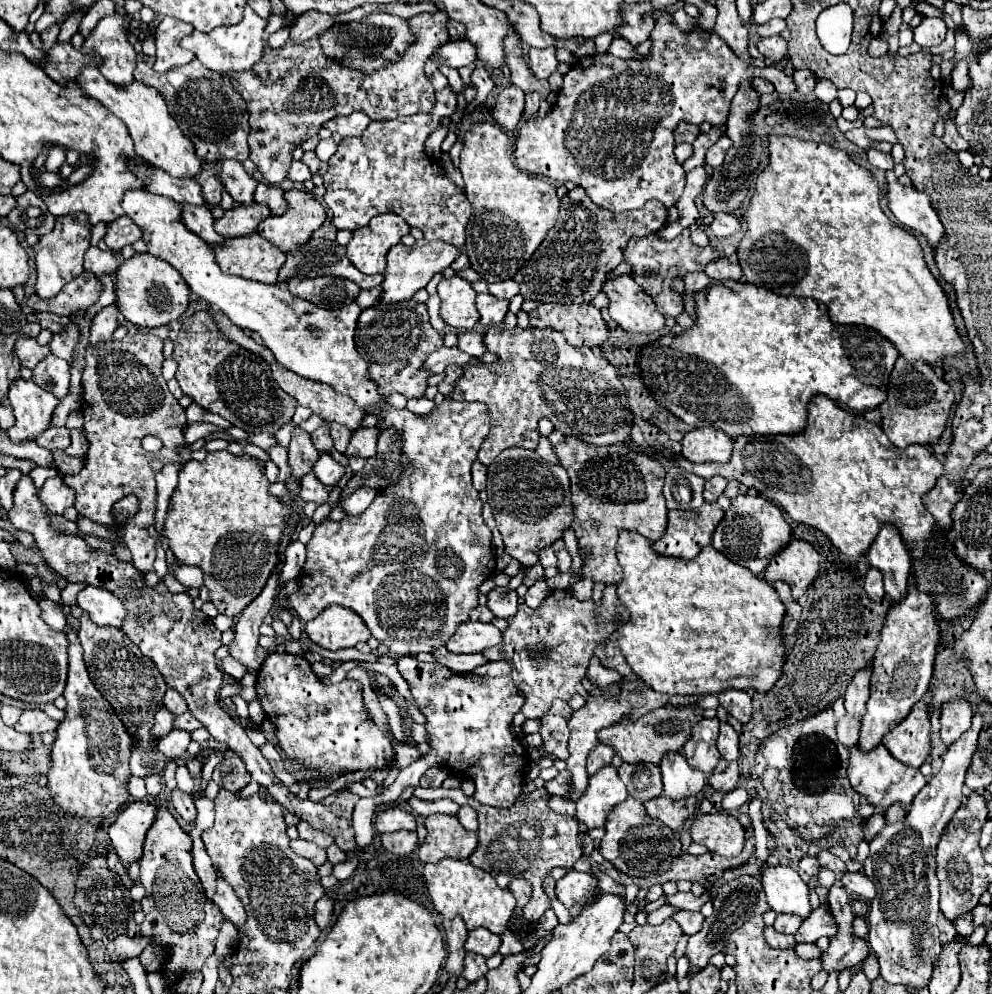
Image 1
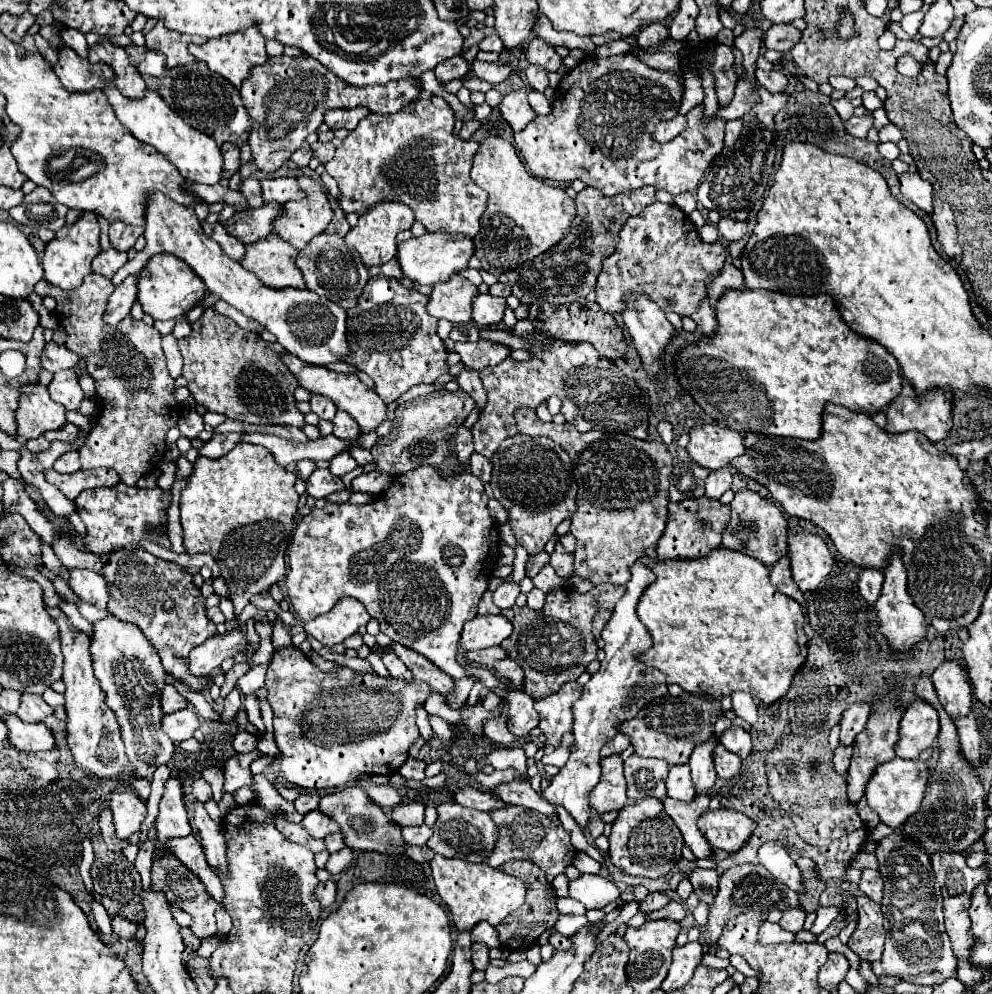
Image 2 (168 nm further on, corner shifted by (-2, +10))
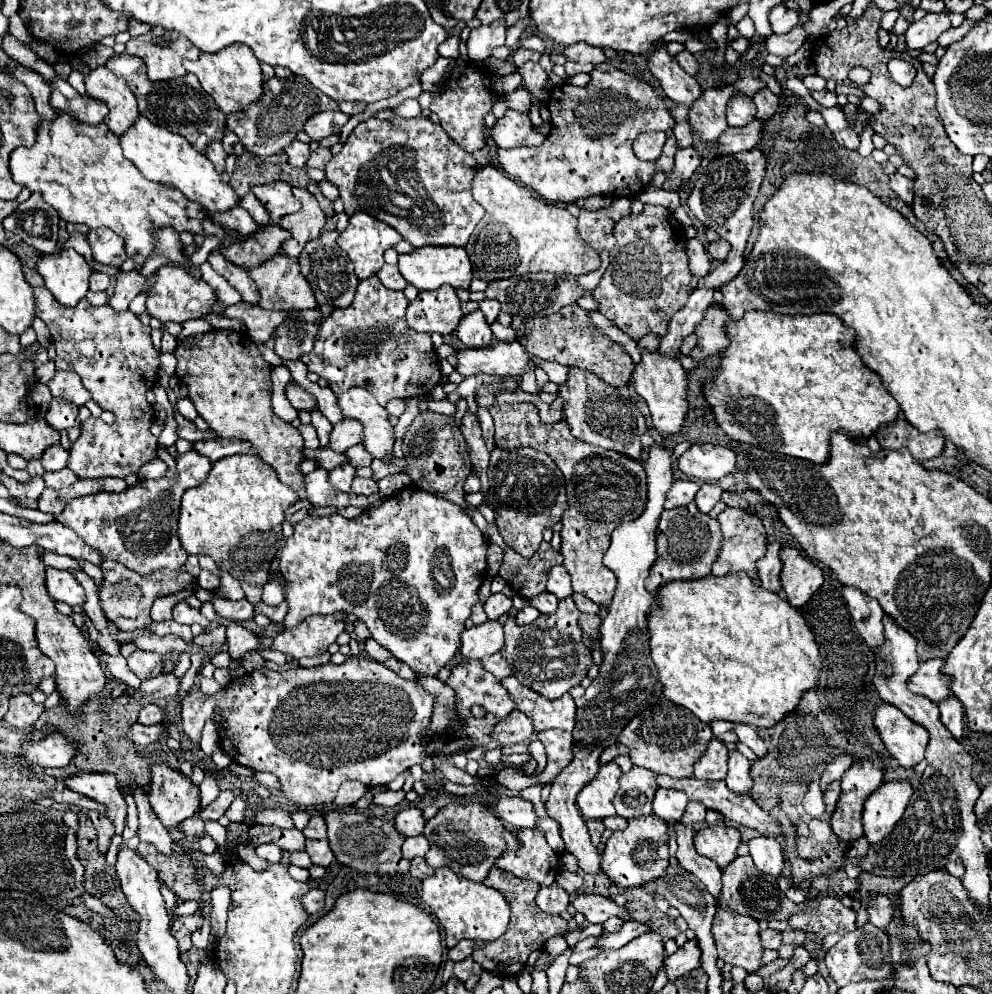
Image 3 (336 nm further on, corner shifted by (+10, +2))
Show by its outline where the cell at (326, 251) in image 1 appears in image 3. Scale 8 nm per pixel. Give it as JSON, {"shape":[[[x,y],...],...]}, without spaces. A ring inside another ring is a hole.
{"shape":[[[384,265],[378,273],[376,273],[376,277],[382,281],[382,285],[384,287],[388,287],[388,289],[404,289],[408,283],[404,281],[404,277],[400,277],[400,271],[398,271],[398,267],[396,265]]]}

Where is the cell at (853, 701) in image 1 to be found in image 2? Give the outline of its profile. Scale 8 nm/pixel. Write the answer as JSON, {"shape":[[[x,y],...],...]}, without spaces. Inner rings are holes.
{"shape":[[[854,703],[844,711],[844,717],[840,723],[840,743],[842,745],[854,745],[858,733],[862,733],[866,727],[868,715],[870,715],[870,707],[866,703]]]}

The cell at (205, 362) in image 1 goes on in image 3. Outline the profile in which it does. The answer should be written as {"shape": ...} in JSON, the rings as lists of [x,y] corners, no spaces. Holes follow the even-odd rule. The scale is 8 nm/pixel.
{"shape":[[[210,331],[204,333],[204,337],[196,337],[196,343],[192,343],[188,347],[188,343],[178,345],[180,351],[180,359],[176,365],[176,377],[182,385],[188,387],[188,397],[194,403],[198,415],[208,423],[208,427],[212,431],[216,431],[218,437],[236,437],[236,439],[246,439],[252,443],[254,453],[258,457],[262,457],[270,467],[274,467],[274,471],[278,473],[278,479],[286,485],[290,485],[292,489],[300,489],[304,485],[304,475],[298,471],[298,465],[302,463],[302,435],[298,433],[296,427],[292,427],[288,421],[282,421],[278,415],[274,415],[272,411],[272,403],[270,403],[270,395],[272,395],[272,381],[270,381],[270,373],[272,367],[262,359],[262,353],[258,347],[254,347],[246,337],[242,337],[236,331]],[[204,337],[212,339],[212,343],[208,345],[208,341]],[[198,345],[198,349],[194,347]],[[256,361],[256,365],[254,365]]]}

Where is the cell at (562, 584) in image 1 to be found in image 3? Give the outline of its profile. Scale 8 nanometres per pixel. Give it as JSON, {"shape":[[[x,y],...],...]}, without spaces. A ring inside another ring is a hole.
{"shape":[[[496,403],[490,413],[496,425],[494,437],[498,447],[534,447],[548,453],[564,473],[568,493],[568,509],[562,515],[564,527],[560,531],[564,567],[572,577],[572,589],[576,593],[586,595],[598,605],[608,605],[616,591],[616,577],[612,577],[612,573],[604,567],[602,555],[610,545],[610,535],[616,525],[638,519],[646,509],[648,485],[642,461],[572,437],[566,421],[558,421],[554,425],[542,423],[538,409],[530,403]]]}

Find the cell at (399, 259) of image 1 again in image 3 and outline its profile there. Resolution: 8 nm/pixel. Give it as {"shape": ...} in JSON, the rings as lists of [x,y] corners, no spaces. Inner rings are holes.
{"shape":[[[424,245],[424,247],[414,249],[412,253],[402,253],[402,255],[398,255],[398,269],[400,269],[400,275],[410,285],[414,285],[418,291],[434,291],[444,283],[452,285],[454,289],[458,289],[458,287],[468,289],[470,279],[472,279],[472,267],[470,267],[466,249],[454,247],[454,245],[448,245],[448,247]]]}

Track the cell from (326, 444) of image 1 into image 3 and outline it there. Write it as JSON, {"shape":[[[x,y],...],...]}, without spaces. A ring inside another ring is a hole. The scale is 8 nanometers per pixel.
{"shape":[[[290,381],[290,385],[286,385],[286,397],[290,399],[292,407],[296,407],[298,411],[308,411],[312,413],[314,409],[318,409],[318,403],[316,403],[316,397],[306,393],[298,383]]]}

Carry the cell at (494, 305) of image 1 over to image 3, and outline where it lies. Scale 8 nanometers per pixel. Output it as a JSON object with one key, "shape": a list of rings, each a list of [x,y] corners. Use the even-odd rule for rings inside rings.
{"shape":[[[476,309],[460,319],[456,335],[464,343],[464,347],[484,347],[492,341],[490,323],[486,321],[486,317],[480,309]]]}

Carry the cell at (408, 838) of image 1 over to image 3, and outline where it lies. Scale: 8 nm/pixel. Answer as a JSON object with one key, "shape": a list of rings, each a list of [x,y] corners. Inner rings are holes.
{"shape":[[[416,835],[416,837],[408,837],[402,845],[402,855],[406,859],[414,859],[414,857],[424,857],[428,853],[430,845],[426,841],[424,835]]]}

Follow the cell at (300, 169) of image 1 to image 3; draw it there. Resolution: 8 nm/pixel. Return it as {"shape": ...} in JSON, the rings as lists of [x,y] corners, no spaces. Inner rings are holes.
{"shape":[[[294,141],[288,149],[286,149],[286,155],[288,155],[288,163],[292,167],[304,167],[308,155],[310,155],[310,147],[302,141]]]}

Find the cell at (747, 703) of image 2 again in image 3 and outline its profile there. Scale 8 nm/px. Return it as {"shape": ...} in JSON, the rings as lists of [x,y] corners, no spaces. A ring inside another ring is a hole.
{"shape":[[[732,723],[732,731],[738,735],[738,741],[742,741],[744,745],[748,745],[758,757],[762,757],[766,753],[766,747],[762,743],[762,739],[756,733],[756,727],[746,725],[746,723]]]}

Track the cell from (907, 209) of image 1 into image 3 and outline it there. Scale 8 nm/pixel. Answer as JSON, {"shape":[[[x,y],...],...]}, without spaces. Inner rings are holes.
{"shape":[[[890,175],[890,189],[906,203],[912,205],[914,203],[914,181],[903,175]]]}

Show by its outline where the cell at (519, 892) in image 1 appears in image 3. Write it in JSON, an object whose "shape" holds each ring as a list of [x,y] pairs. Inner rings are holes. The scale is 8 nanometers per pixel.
{"shape":[[[492,867],[488,877],[484,879],[484,885],[498,889],[506,901],[510,903],[511,919],[506,929],[506,933],[494,941],[474,941],[474,953],[472,959],[484,967],[486,971],[498,975],[498,977],[516,977],[516,973],[520,973],[526,967],[526,959],[528,955],[538,949],[546,939],[554,937],[554,935],[562,935],[568,927],[568,921],[564,921],[560,915],[548,915],[536,905],[536,893],[540,889],[540,885],[536,885],[536,881],[530,879],[520,879],[514,873],[502,871],[498,867]]]}

